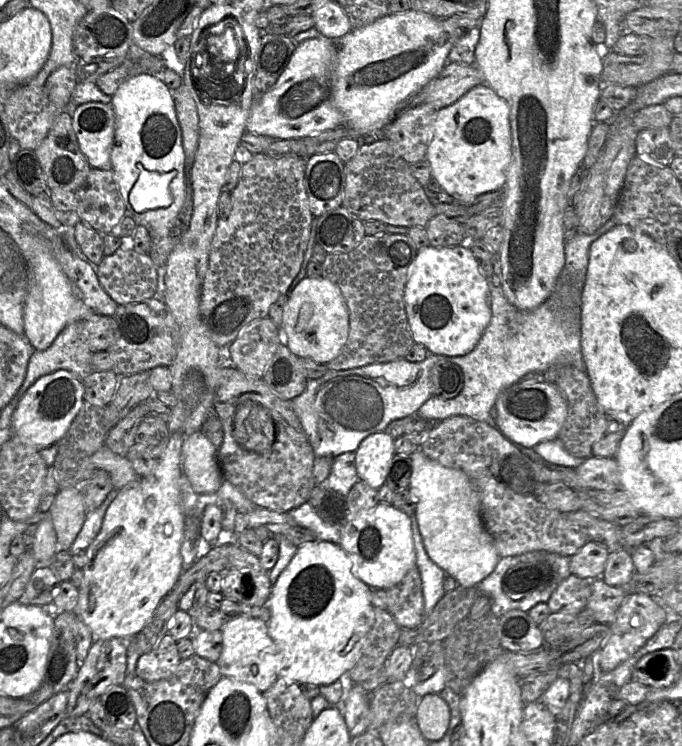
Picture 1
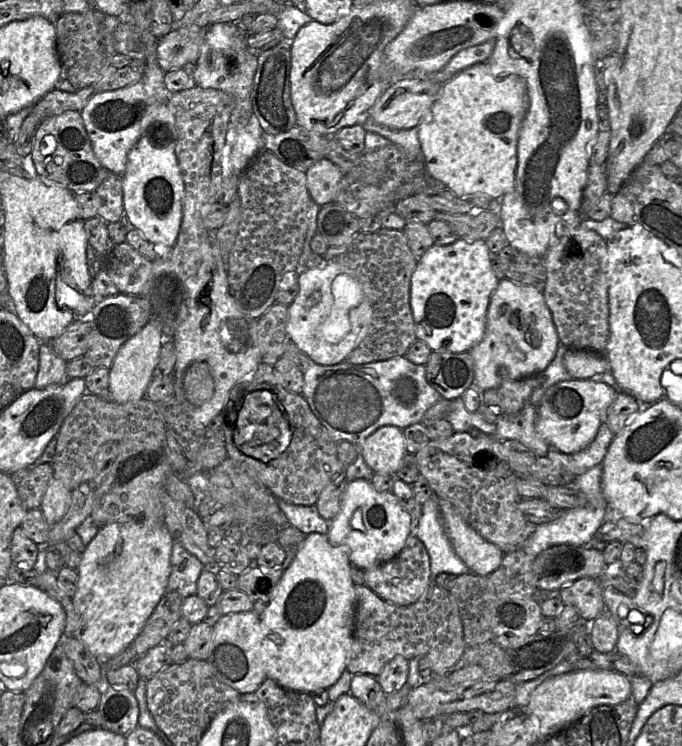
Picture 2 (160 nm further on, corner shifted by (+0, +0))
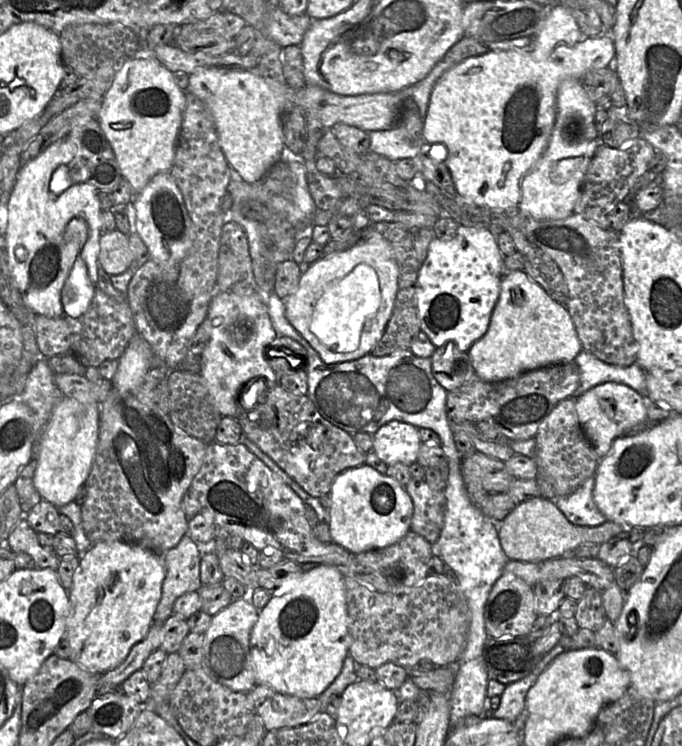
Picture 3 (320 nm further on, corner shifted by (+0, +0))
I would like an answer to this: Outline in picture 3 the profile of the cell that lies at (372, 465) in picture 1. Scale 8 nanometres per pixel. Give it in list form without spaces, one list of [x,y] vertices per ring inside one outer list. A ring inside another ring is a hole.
[[[392,420],[373,434],[372,451],[387,465],[402,463],[410,466],[417,461],[422,444],[418,430],[409,423]]]

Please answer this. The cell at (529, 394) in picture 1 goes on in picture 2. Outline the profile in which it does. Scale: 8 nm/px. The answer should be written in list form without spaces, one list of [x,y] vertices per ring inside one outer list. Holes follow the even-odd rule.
[[[570,379],[552,385],[537,406],[535,428],[550,446],[565,454],[576,453],[587,447],[605,421],[606,413],[617,390],[591,379]]]

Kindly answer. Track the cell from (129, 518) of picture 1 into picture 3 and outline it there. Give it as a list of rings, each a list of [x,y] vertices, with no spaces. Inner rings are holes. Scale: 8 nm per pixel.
[[[118,541],[92,543],[85,553],[79,553],[78,556],[80,558],[79,567],[74,573],[72,587],[68,590],[70,612],[66,622],[65,635],[71,647],[70,660],[92,674],[103,674],[118,667],[127,658],[132,647],[146,637],[162,596],[162,584],[166,576],[164,558],[162,559],[159,554],[139,545]]]

